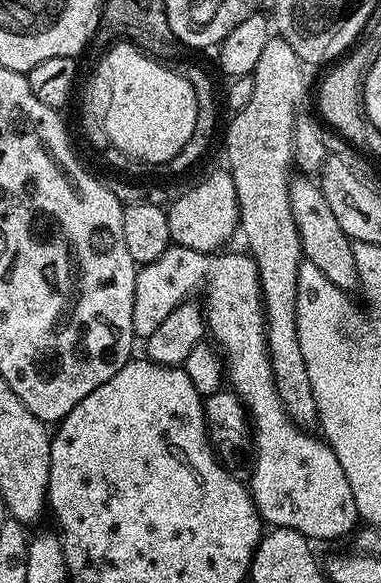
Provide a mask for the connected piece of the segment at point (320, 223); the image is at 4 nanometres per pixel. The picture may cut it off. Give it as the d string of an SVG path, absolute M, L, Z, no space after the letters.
M296 177L289 182L288 192L290 209L294 213L294 225L298 229L300 244L304 250L304 259L318 265L318 269L322 269L322 273L326 273L326 277L343 291L355 292L360 286L360 278L358 265L354 261L354 243L346 233L342 233L342 225L338 225L319 182L312 177Z

